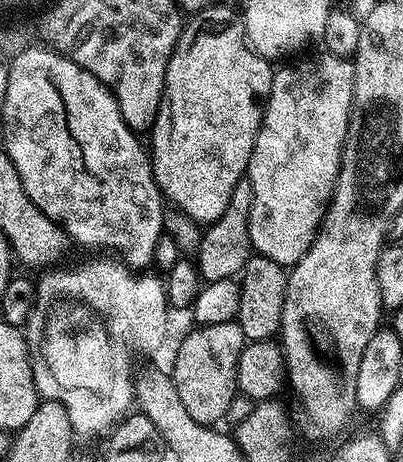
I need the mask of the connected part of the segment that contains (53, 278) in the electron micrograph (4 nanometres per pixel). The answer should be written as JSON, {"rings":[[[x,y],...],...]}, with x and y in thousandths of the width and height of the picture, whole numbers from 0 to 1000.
{"rings":[[[231,550],[223,563],[203,571],[181,571],[174,580],[151,578],[124,578],[87,606],[82,669],[57,703],[77,810],[94,859],[146,870],[156,887],[166,887],[184,946],[248,946],[268,937],[328,885],[320,881],[333,881],[330,786],[340,771],[367,773],[382,764],[404,723],[422,716],[419,649],[409,643],[409,617],[397,595],[342,593],[308,561],[270,550]]]}

